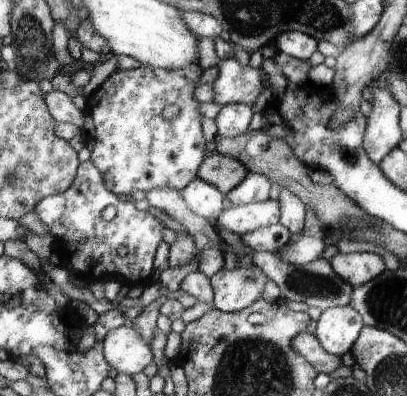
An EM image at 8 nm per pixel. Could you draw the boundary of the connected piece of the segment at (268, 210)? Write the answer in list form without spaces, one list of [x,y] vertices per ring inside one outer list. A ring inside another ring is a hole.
[[[277,199],[246,205],[231,205],[221,211],[214,222],[229,233],[243,236],[257,229],[277,224],[281,219],[281,204]]]

